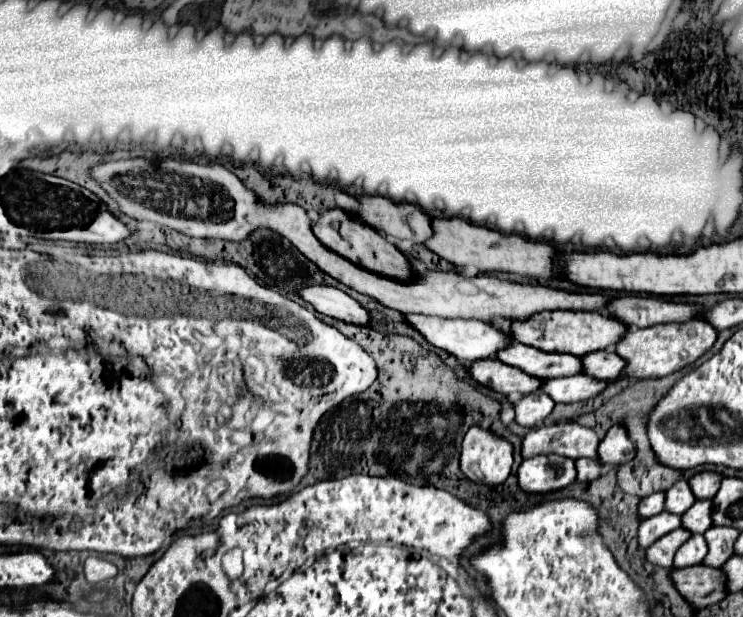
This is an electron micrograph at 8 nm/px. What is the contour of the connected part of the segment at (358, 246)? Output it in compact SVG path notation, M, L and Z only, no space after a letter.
M341 208L325 210L319 216L319 220L313 222L311 230L323 246L341 254L343 258L351 260L353 264L357 264L361 268L373 270L375 274L383 274L383 276L389 276L395 280L409 280L413 276L413 270L411 270L407 258L393 244L389 244L383 236L379 236L371 226L365 226L365 222L361 222L355 214L347 214Z

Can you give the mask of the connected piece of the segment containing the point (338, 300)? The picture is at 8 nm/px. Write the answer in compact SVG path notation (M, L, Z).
M307 286L299 294L319 314L325 314L355 326L367 326L371 322L369 312L335 286Z

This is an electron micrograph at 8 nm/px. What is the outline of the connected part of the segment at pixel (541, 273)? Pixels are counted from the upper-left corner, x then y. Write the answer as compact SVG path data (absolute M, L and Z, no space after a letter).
M433 218L433 230L435 234L425 242L425 246L455 266L475 266L481 274L507 272L545 280L557 278L557 274L553 274L553 250L557 248L551 244L533 242L519 234L501 234L499 230L477 226L463 218Z

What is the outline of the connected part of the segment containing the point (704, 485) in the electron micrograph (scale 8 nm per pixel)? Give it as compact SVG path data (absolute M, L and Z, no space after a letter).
M699 472L689 478L689 484L691 484L695 498L705 500L705 498L713 498L713 494L717 494L721 480L723 480L723 476L719 472Z

